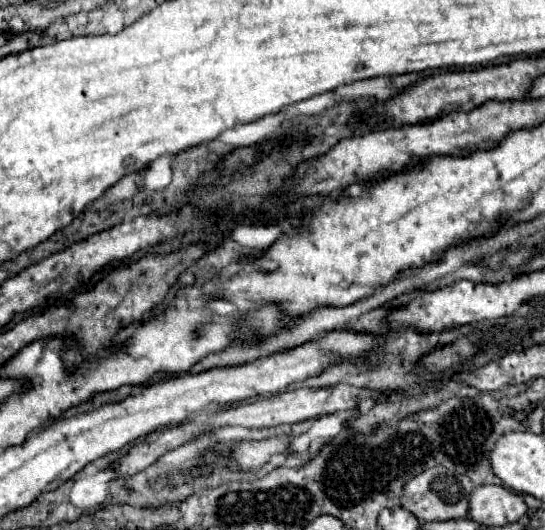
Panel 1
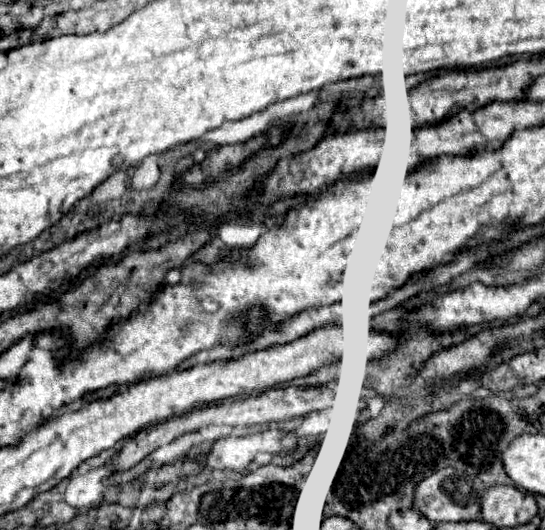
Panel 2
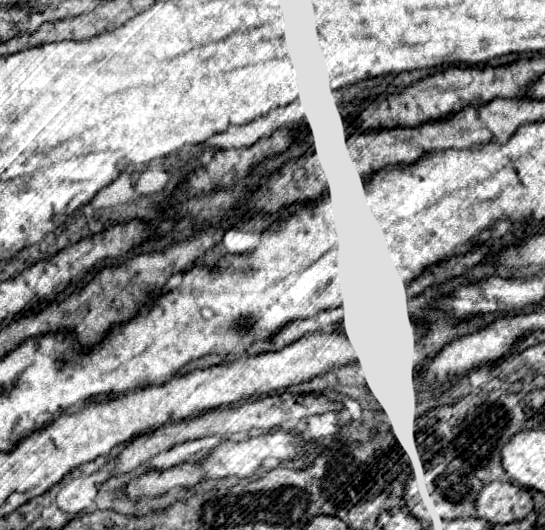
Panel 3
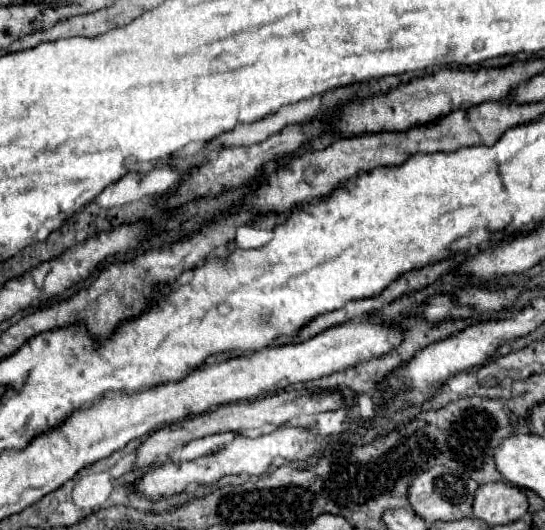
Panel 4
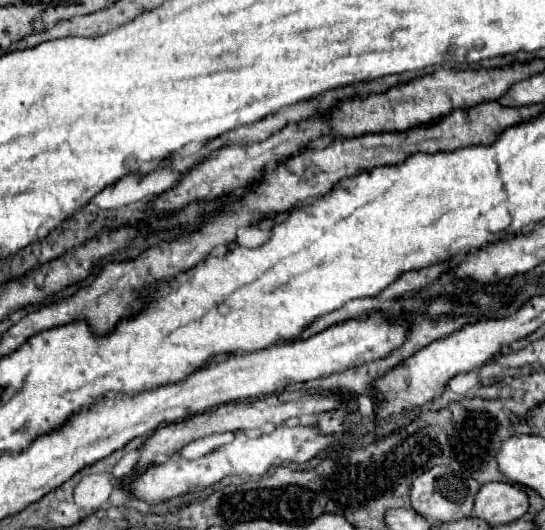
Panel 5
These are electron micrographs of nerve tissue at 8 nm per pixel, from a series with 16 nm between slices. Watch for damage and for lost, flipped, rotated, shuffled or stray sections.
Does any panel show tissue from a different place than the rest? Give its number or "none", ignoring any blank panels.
none

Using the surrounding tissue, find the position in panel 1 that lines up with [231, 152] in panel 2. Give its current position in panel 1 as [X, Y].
[245, 154]

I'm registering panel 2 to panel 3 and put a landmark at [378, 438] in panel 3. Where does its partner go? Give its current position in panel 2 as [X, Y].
[392, 438]

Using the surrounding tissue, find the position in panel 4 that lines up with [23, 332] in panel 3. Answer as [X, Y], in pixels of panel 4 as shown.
[32, 329]

